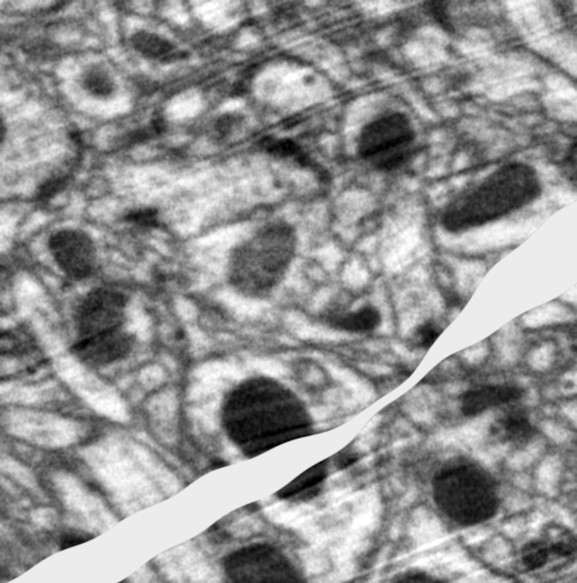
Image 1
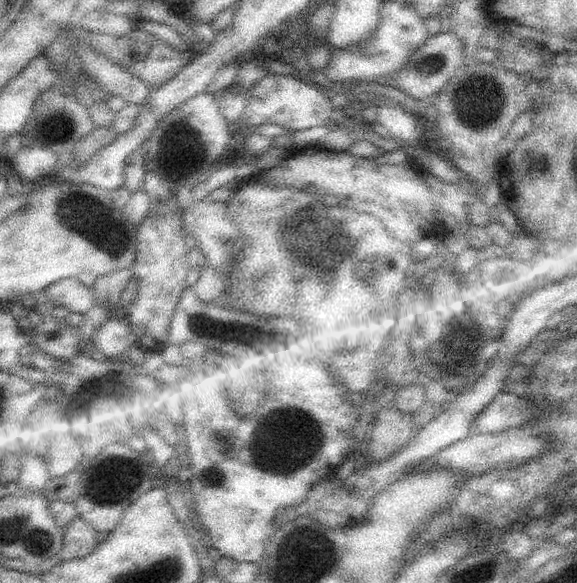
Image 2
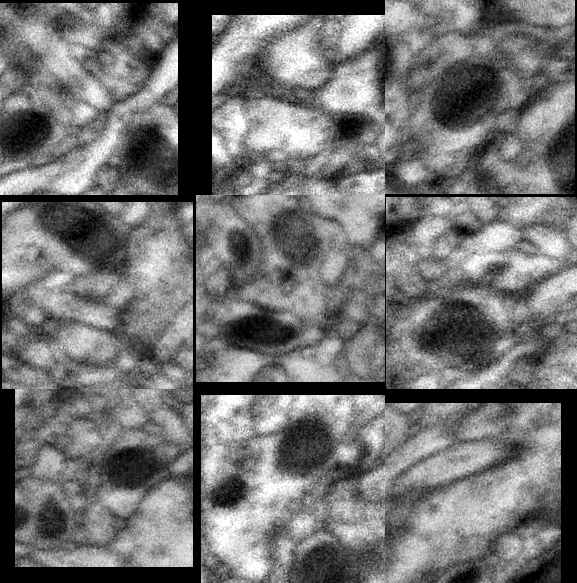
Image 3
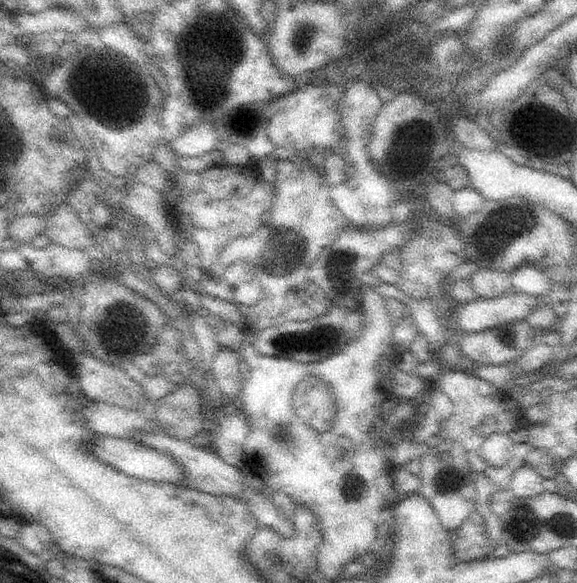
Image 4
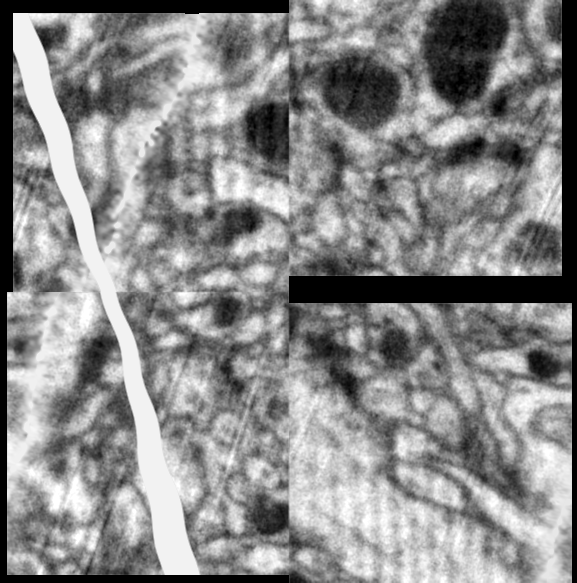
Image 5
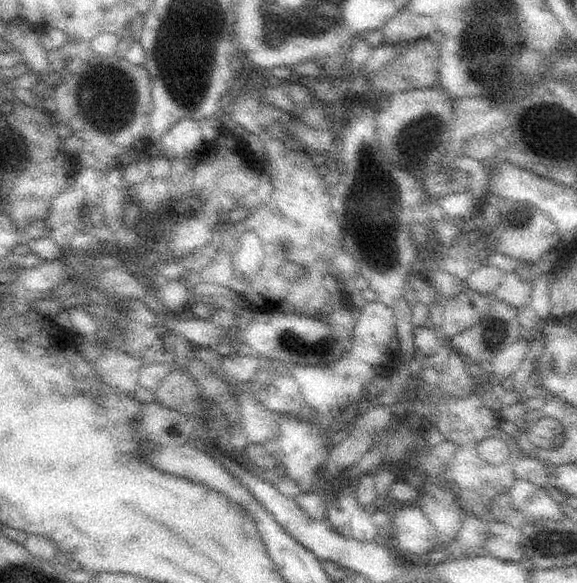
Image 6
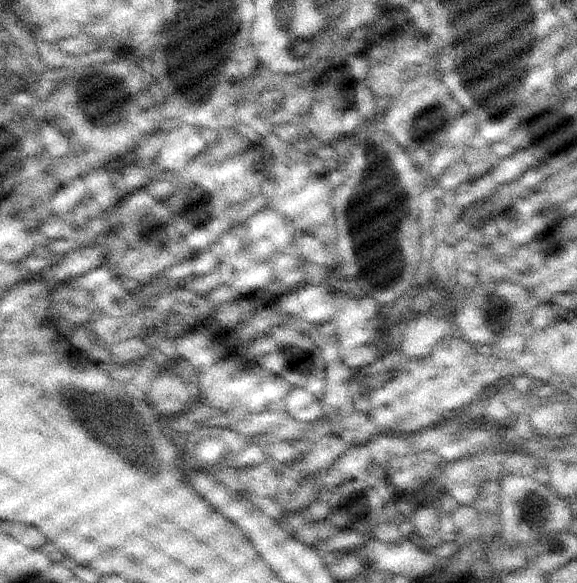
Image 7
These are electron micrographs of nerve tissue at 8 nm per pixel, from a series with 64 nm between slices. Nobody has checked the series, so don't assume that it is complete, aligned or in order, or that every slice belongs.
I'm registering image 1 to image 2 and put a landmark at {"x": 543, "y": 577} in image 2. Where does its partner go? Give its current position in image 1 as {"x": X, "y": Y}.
{"x": 14, "y": 546}

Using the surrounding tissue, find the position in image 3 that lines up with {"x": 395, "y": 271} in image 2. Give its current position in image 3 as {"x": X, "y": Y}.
{"x": 359, "y": 270}

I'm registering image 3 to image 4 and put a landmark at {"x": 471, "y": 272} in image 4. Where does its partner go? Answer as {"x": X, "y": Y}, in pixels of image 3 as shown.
{"x": 112, "y": 270}

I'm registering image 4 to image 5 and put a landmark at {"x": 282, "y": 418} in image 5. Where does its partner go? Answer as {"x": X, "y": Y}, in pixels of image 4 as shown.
{"x": 558, "y": 438}

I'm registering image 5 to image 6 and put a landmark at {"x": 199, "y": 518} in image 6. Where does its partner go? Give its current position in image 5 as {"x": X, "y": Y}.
{"x": 451, "y": 546}

